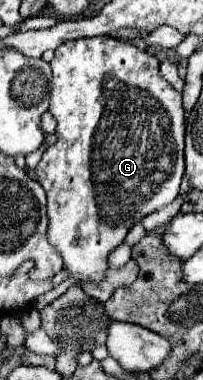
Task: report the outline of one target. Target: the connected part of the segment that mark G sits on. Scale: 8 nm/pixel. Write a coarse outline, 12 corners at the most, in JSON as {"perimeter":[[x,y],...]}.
{"perimeter":[[131,41],[57,47],[47,239],[101,283],[179,195],[181,93]]}

